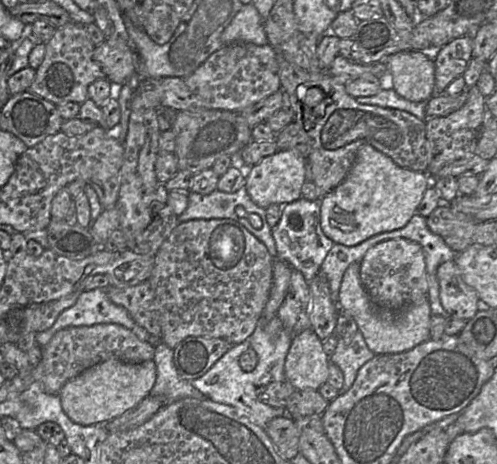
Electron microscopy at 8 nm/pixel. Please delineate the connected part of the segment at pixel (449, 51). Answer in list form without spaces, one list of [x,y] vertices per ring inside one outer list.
[[[469,36],[455,38],[434,51],[435,92],[444,93],[448,85],[462,76],[472,59],[473,40]]]

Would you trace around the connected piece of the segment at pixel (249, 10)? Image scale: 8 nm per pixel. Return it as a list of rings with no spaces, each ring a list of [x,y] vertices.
[[[252,3],[244,4],[231,23],[224,29],[221,35],[223,45],[252,43],[263,46],[268,44],[264,21]]]

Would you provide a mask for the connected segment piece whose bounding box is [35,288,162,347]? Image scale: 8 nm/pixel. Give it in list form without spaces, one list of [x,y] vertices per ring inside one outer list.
[[[106,288],[83,291],[75,304],[60,313],[55,323],[46,331],[36,334],[36,345],[45,346],[58,331],[67,327],[92,326],[96,324],[118,324],[131,330],[140,340],[156,347],[160,337],[149,334],[139,326],[128,311],[114,304],[107,295]]]

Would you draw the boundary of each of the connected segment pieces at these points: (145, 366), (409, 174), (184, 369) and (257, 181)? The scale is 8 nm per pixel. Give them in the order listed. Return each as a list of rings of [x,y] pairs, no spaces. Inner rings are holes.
[[[111,358],[88,368],[69,380],[59,392],[61,406],[64,413],[74,423],[83,426],[104,425],[134,408],[149,396],[155,381],[154,360],[129,363]]]
[[[363,145],[345,180],[319,198],[322,231],[334,243],[352,247],[383,232],[403,228],[431,184],[427,173],[402,168],[373,146]]]
[[[191,336],[174,349],[173,361],[179,375],[192,381],[203,376],[232,346],[223,338]]]
[[[278,150],[273,155],[263,158],[254,166],[246,168],[245,188],[258,206],[266,209],[272,204],[287,205],[301,196],[305,182],[306,159],[292,150]]]

